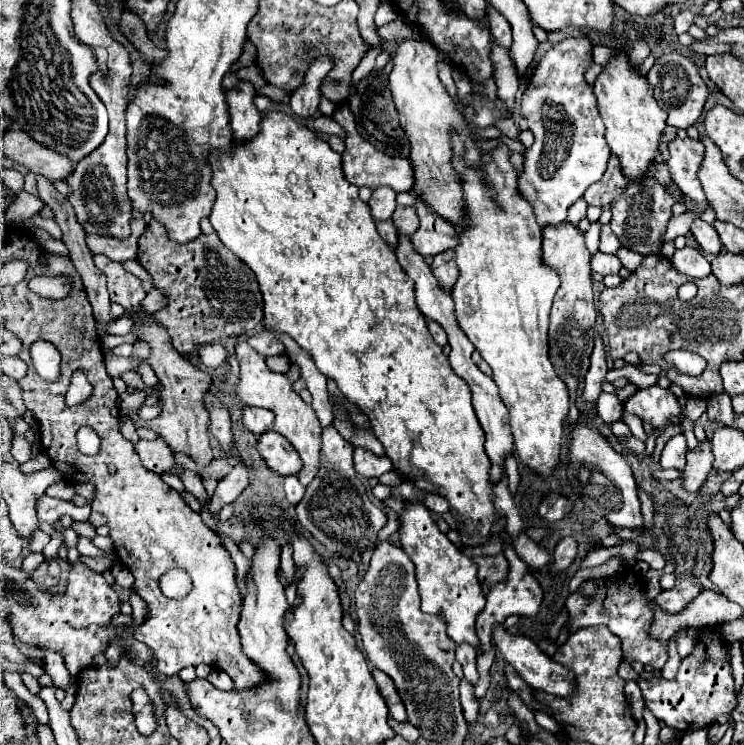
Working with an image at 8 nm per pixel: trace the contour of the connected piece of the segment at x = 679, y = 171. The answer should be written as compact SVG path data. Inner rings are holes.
M674 139L668 143L668 167L674 183L694 203L704 203L704 191L696 177L696 171L704 157L704 145L700 139Z

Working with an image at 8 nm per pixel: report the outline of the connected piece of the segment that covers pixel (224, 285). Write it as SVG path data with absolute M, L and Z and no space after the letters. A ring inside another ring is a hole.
M150 221L138 239L138 261L152 275L154 287L166 295L168 305L154 319L168 329L174 349L190 355L206 343L222 343L228 337L240 337L252 331L264 319L264 301L256 275L244 265L216 233L178 245L172 243L158 221Z

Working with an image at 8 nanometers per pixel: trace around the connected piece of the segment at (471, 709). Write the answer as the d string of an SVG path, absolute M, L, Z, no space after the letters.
M462 679L460 683L460 701L462 701L462 709L464 709L464 717L470 725L476 723L478 719L478 711L480 711L480 699L474 695L474 683Z

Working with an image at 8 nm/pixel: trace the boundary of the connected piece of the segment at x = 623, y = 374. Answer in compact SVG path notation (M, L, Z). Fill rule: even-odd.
M627 364L626 367L619 369L610 369L606 374L606 380L613 383L613 378L627 378L630 383L638 386L639 389L654 385L658 381L658 375L646 374L631 364Z

